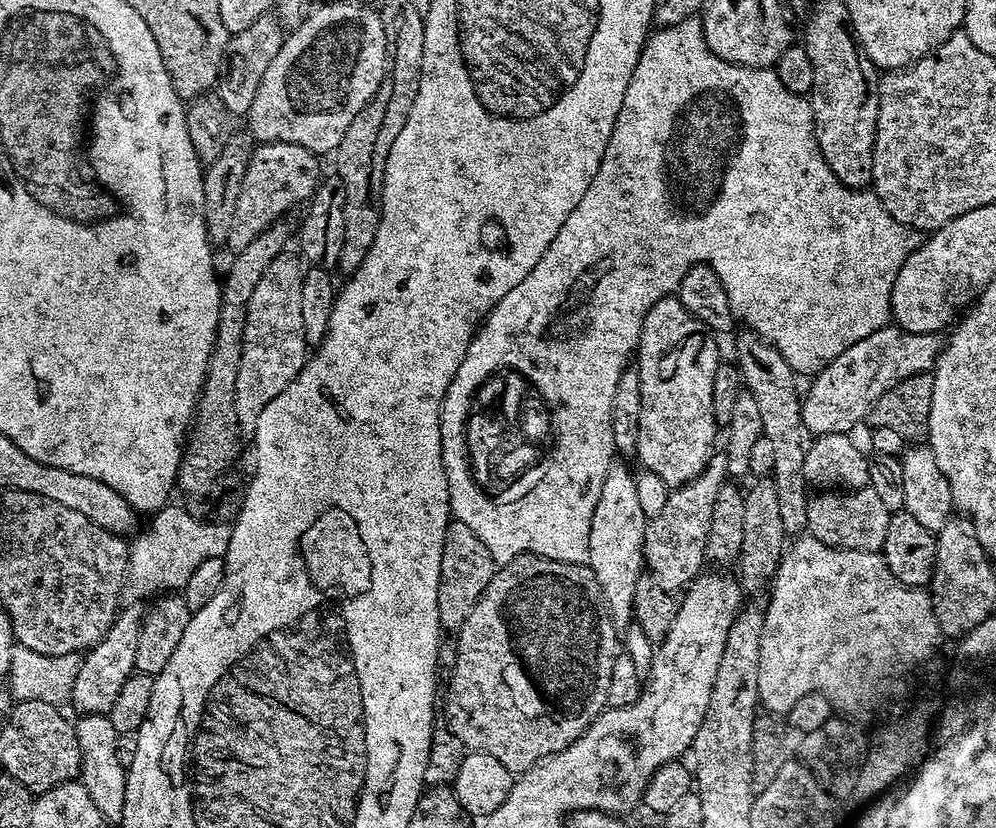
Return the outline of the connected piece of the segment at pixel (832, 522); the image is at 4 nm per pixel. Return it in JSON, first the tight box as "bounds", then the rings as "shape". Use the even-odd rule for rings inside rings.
{"bounds":[807,486,890,552],"shape":[[[871,486],[851,490],[824,490],[808,501],[807,531],[830,548],[880,552],[886,538],[890,513]]]}

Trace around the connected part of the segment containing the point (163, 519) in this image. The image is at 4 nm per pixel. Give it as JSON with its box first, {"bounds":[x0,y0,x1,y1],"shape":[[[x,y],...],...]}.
{"bounds":[122,502,231,602],"shape":[[[169,502],[157,512],[151,513],[149,520],[152,521],[148,529],[140,533],[137,531],[128,546],[128,572],[124,576],[122,591],[125,601],[140,602],[143,596],[152,598],[157,594],[182,590],[190,574],[194,574],[194,569],[206,562],[206,558],[218,558],[228,553],[231,527],[202,520],[187,507],[179,508],[175,502]]]}

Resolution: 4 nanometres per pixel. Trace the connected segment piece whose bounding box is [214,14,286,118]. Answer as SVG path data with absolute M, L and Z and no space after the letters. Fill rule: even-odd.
M269 14L258 18L258 22L250 22L246 30L229 35L228 44L224 48L222 75L216 81L215 93L222 98L222 106L230 110L233 118L247 117L250 106L254 106L254 94L258 94L258 82L262 82L262 74L270 62L274 62L274 54L284 45L285 29L275 15Z

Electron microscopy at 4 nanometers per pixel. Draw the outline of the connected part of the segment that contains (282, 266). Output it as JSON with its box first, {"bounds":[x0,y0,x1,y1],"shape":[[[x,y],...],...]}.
{"bounds":[234,256,306,430],"shape":[[[279,256],[266,266],[266,274],[262,274],[262,282],[258,282],[246,310],[242,358],[238,366],[238,382],[234,382],[236,421],[244,430],[255,429],[258,414],[262,414],[266,402],[286,390],[306,359],[302,330],[302,267],[301,261],[293,256]]]}

